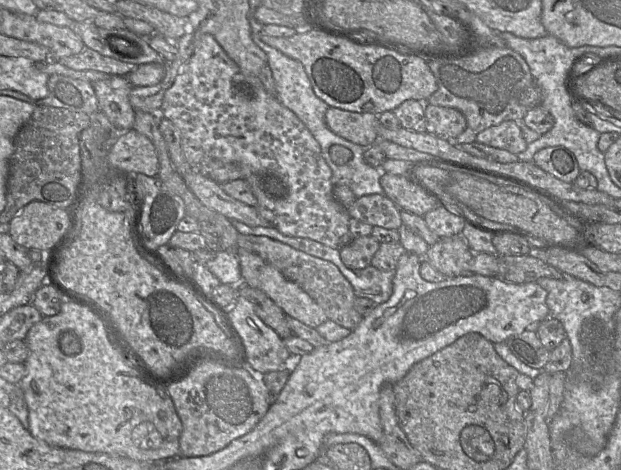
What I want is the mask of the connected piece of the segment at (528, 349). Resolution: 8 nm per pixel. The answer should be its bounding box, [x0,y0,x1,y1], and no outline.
[505,328,550,369]

